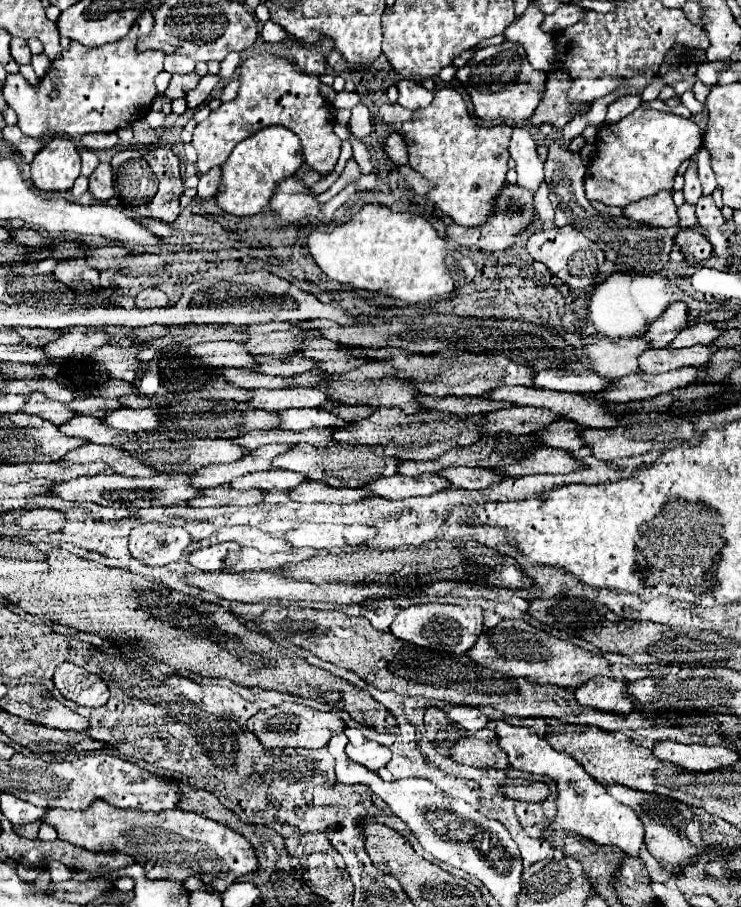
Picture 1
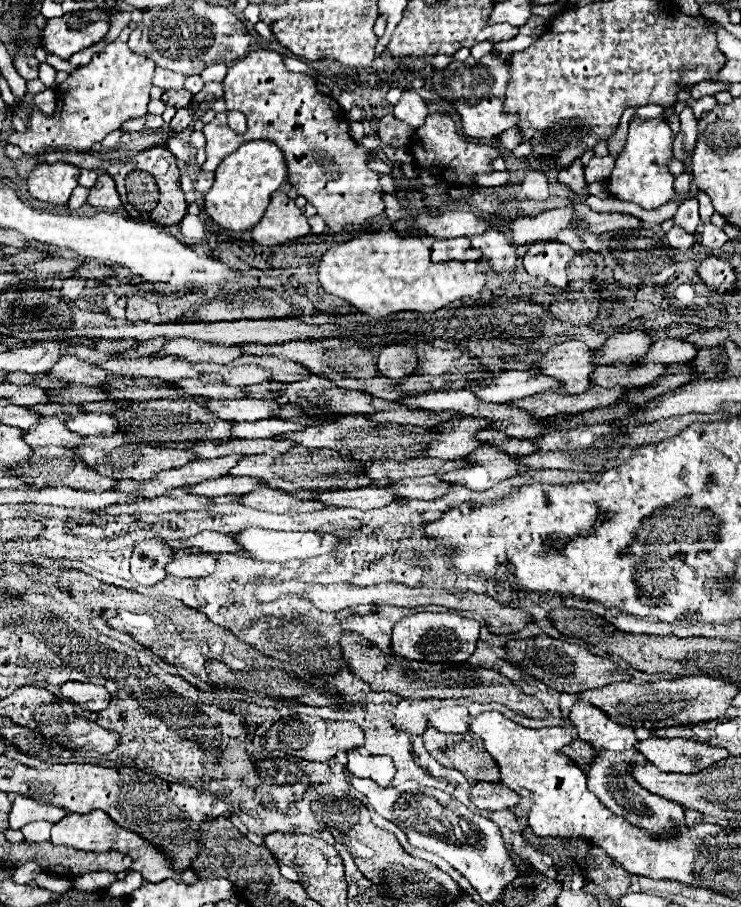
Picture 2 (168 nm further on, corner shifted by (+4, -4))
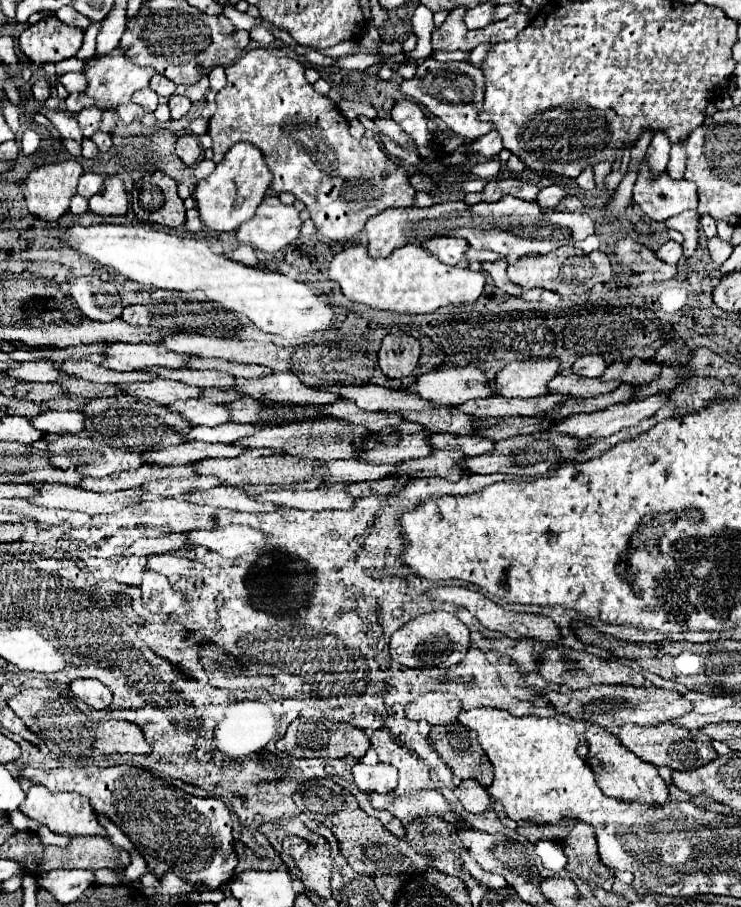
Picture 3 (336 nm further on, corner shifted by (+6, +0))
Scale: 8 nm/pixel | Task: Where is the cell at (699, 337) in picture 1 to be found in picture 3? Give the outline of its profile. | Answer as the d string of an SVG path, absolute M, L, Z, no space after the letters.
M633 358L629 362L613 362L605 372L603 380L623 380L625 384L649 384L655 378L659 378L663 370L661 362L655 360L641 360Z

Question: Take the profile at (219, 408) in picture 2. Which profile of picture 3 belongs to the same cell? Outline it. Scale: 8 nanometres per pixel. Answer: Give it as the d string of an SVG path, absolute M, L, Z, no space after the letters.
M203 398L177 400L169 408L185 416L193 426L217 426L231 418L231 410L225 404L213 404Z

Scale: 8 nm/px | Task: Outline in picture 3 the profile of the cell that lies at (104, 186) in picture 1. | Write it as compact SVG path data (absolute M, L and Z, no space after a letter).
M105 176L101 192L89 198L89 210L95 214L125 214L129 200L125 186L117 176Z

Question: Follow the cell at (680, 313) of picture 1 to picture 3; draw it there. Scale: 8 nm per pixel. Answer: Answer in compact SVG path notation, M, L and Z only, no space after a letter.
M583 354L575 360L573 364L573 372L581 374L581 376L589 376L589 378L597 378L605 372L607 362L603 358L603 354Z

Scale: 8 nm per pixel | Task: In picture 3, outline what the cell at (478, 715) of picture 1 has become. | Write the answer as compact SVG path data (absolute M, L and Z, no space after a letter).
M423 694L405 708L409 720L427 720L431 726L449 726L457 720L461 712L461 702L455 694Z

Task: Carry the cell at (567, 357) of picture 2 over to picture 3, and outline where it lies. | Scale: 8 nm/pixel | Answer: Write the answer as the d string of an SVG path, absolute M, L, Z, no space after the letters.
M559 358L511 362L495 376L493 382L499 384L499 394L507 398L543 396L549 392L545 390L545 382L549 382L549 378L555 378L559 374L559 368Z

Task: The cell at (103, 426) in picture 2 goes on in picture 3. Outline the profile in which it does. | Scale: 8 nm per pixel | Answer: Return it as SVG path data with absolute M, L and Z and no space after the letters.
M47 410L35 416L33 426L45 434L81 434L85 430L85 414Z

